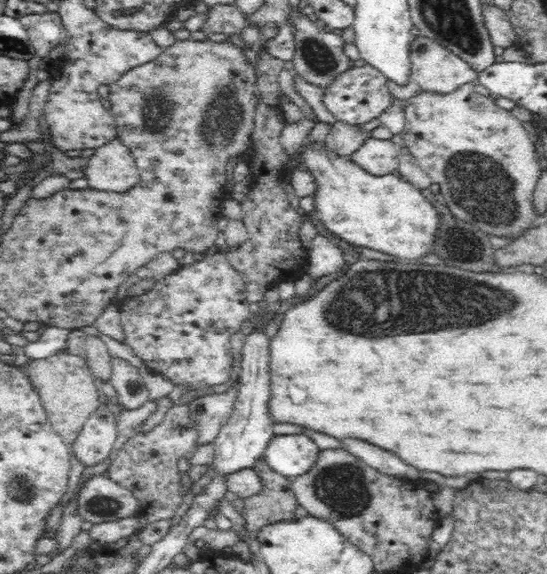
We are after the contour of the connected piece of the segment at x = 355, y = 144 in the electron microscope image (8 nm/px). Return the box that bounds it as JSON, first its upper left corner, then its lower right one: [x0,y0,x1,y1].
[322,121,371,157]

